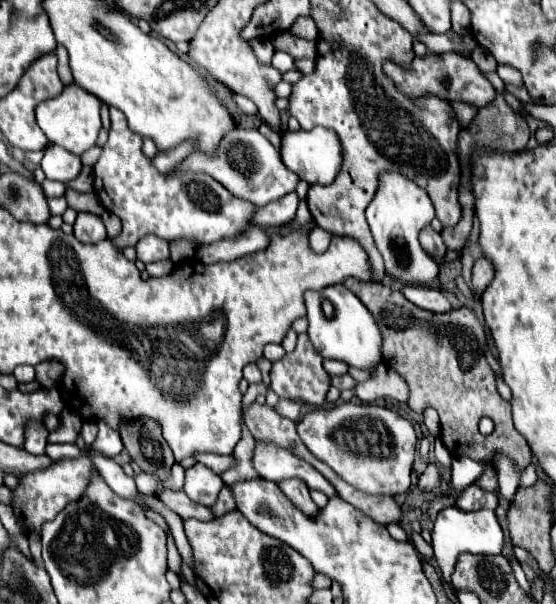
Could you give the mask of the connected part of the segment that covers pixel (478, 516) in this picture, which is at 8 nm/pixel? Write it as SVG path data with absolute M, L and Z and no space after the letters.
M456 506L444 508L438 512L438 518L434 522L432 530L432 548L434 556L438 560L438 566L444 574L444 580L450 584L450 572L454 568L456 556L460 552L470 552L470 554L502 554L504 548L504 530L496 518L494 510L476 510L476 512L464 512L458 510Z

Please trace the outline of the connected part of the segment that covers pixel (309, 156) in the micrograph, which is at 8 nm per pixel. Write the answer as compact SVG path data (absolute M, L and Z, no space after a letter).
M314 128L310 132L284 132L282 136L282 160L284 164L296 172L308 184L332 184L338 176L338 168L342 168L342 148L336 132L330 128Z

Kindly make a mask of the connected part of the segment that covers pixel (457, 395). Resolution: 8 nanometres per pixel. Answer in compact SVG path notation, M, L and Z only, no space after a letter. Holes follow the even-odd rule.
M346 278L344 286L352 290L362 304L372 312L382 332L382 358L384 364L396 370L410 388L408 406L414 412L436 408L440 414L442 436L446 450L454 456L464 456L484 466L482 476L474 482L478 488L498 492L496 458L510 458L518 472L532 460L530 446L512 424L510 404L498 394L494 372L484 358L486 334L470 308L456 308L448 314L432 314L410 304L400 290L388 288L378 282L362 282ZM488 416L494 422L494 432L484 436L478 430L478 420ZM448 440L448 442L446 442Z

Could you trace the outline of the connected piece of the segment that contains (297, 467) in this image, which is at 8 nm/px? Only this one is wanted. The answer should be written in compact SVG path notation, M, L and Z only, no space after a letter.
M256 442L252 464L254 464L256 472L266 480L282 482L282 480L298 478L298 480L306 482L306 486L310 490L320 490L328 498L338 496L338 492L334 492L334 486L316 468L312 468L308 462L296 458L292 452L278 448L274 444Z

